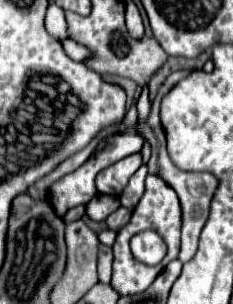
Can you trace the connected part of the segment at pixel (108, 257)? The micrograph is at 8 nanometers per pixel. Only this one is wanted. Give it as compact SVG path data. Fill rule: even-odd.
M105 246L105 258L103 258L103 270L99 272L99 278L109 284L111 282L111 260L113 260L113 254L111 254L111 248Z

